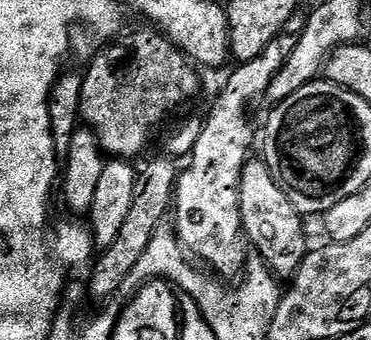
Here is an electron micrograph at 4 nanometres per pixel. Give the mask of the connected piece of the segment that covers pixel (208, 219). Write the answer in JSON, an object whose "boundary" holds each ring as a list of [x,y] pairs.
{"boundary":[[[293,19],[290,27],[291,29],[274,37],[274,41],[270,41],[270,45],[266,45],[266,49],[262,49],[262,53],[258,53],[254,61],[233,66],[232,76],[225,81],[208,120],[203,120],[198,141],[187,156],[188,168],[185,171],[183,168],[176,180],[174,230],[180,246],[189,256],[197,255],[202,262],[209,263],[217,276],[225,275],[220,276],[225,280],[235,280],[246,267],[246,239],[240,226],[238,193],[242,169],[248,164],[253,151],[252,123],[244,114],[247,113],[248,106],[267,91],[278,69],[282,69],[286,57],[294,53],[297,33],[304,30],[304,19]]]}

